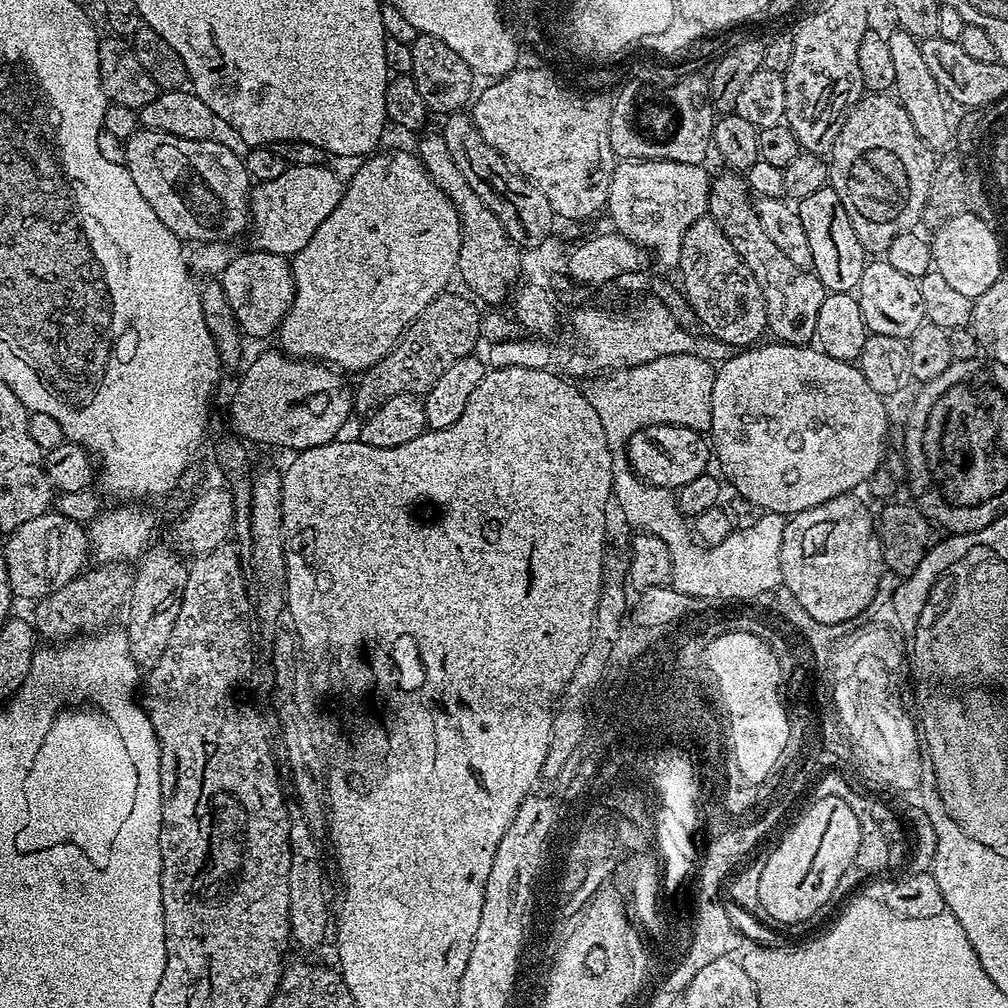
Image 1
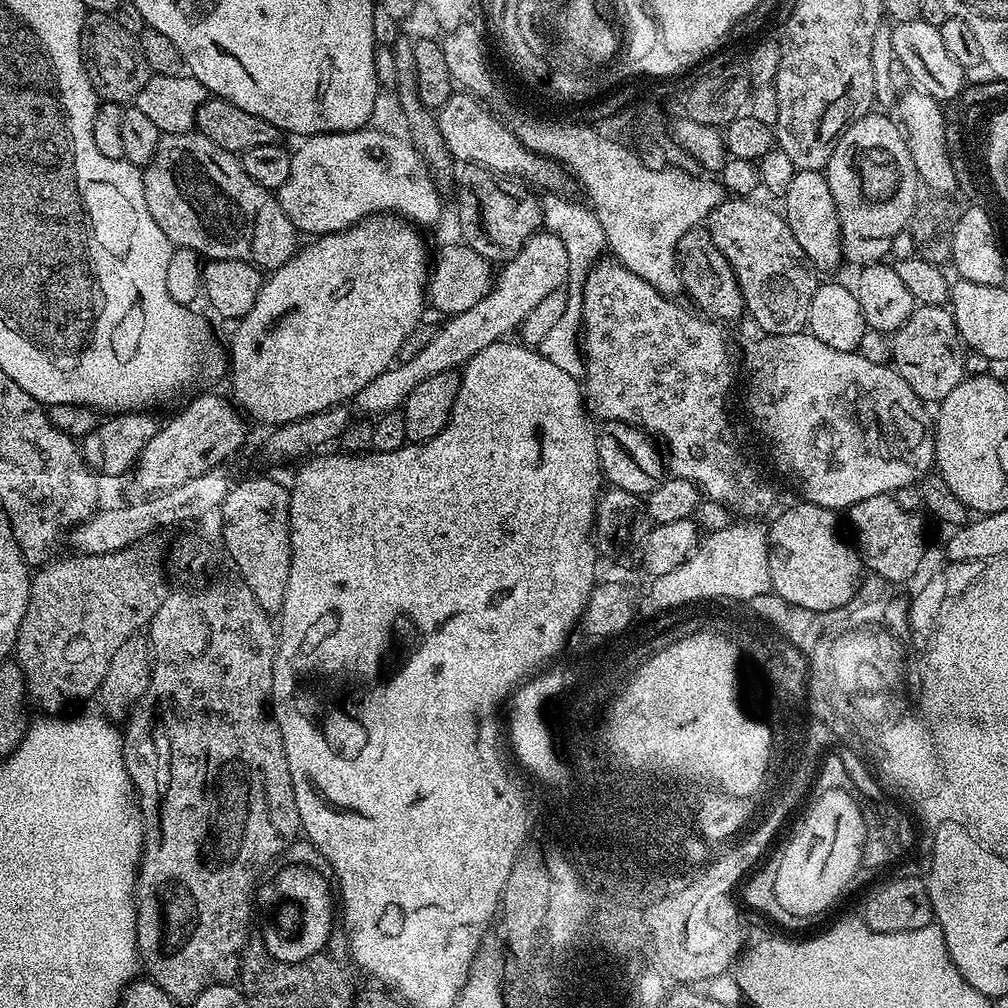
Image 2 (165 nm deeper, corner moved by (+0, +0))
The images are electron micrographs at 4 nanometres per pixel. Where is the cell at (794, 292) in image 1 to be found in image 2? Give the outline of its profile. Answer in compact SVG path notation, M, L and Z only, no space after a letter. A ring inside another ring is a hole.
M725 202L719 204L708 215L706 227L715 246L726 258L726 262L732 267L733 274L737 278L740 287L744 307L747 315L752 315L752 320L761 329L761 333L769 336L781 336L782 334L794 334L803 332L808 327L808 311L810 310L810 298L818 287L817 269L812 267L810 258L798 246L798 242L789 238L788 221L779 211L767 208L764 204L748 204L752 202Z

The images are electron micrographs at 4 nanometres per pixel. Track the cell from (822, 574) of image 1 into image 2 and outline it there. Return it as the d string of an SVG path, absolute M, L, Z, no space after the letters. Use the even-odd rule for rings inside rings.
M799 503L786 509L768 528L772 592L807 610L837 610L850 602L859 589L862 581L860 554L847 539L844 541L840 537L836 529L837 513L833 509Z

